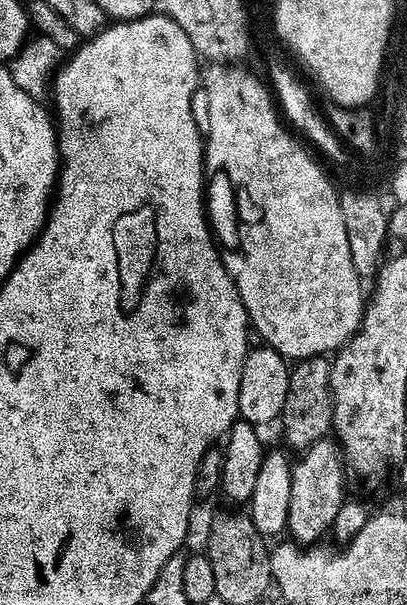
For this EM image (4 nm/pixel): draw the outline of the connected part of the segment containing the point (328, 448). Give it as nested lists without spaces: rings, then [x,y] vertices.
[[[324,438],[313,442],[312,445],[301,452],[291,465],[291,485],[289,486],[289,508],[286,531],[291,532],[290,539],[300,546],[314,545],[321,536],[327,536],[334,526],[334,518],[344,504],[343,476],[345,477],[345,465],[341,455],[341,449],[334,439]]]

